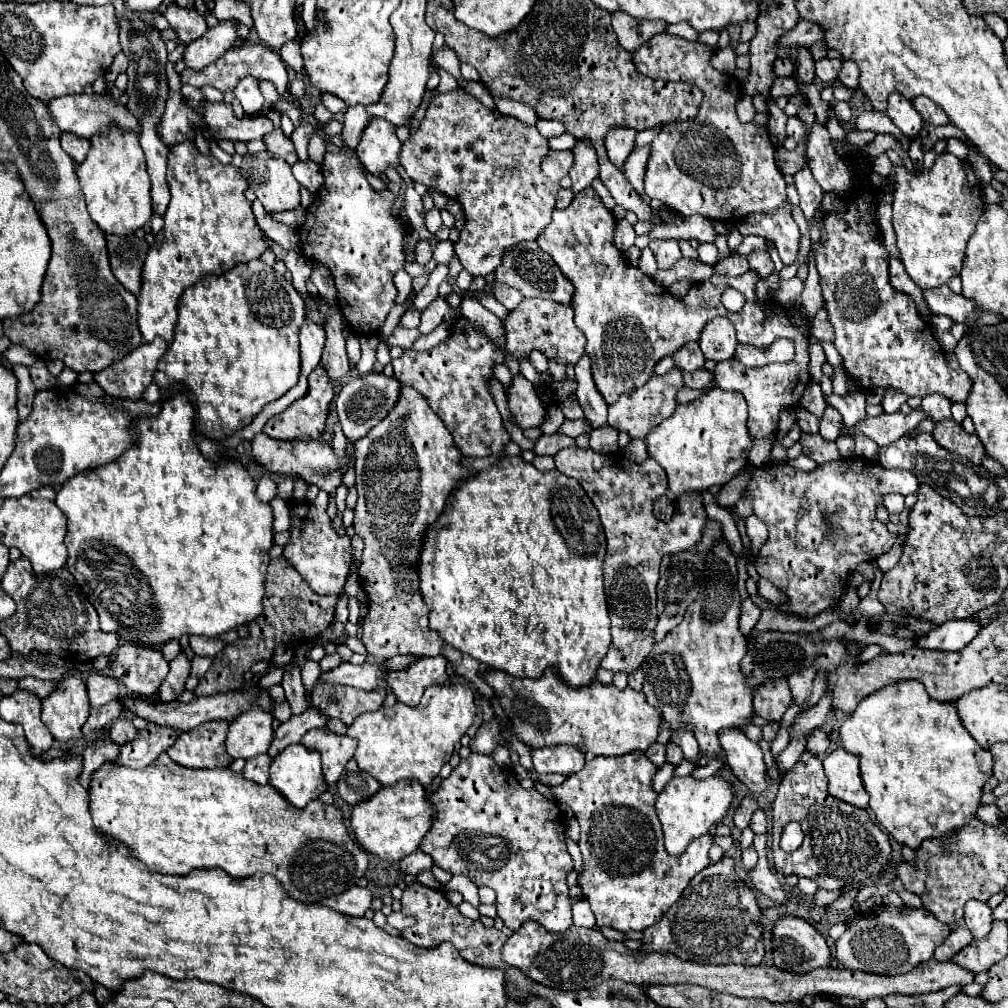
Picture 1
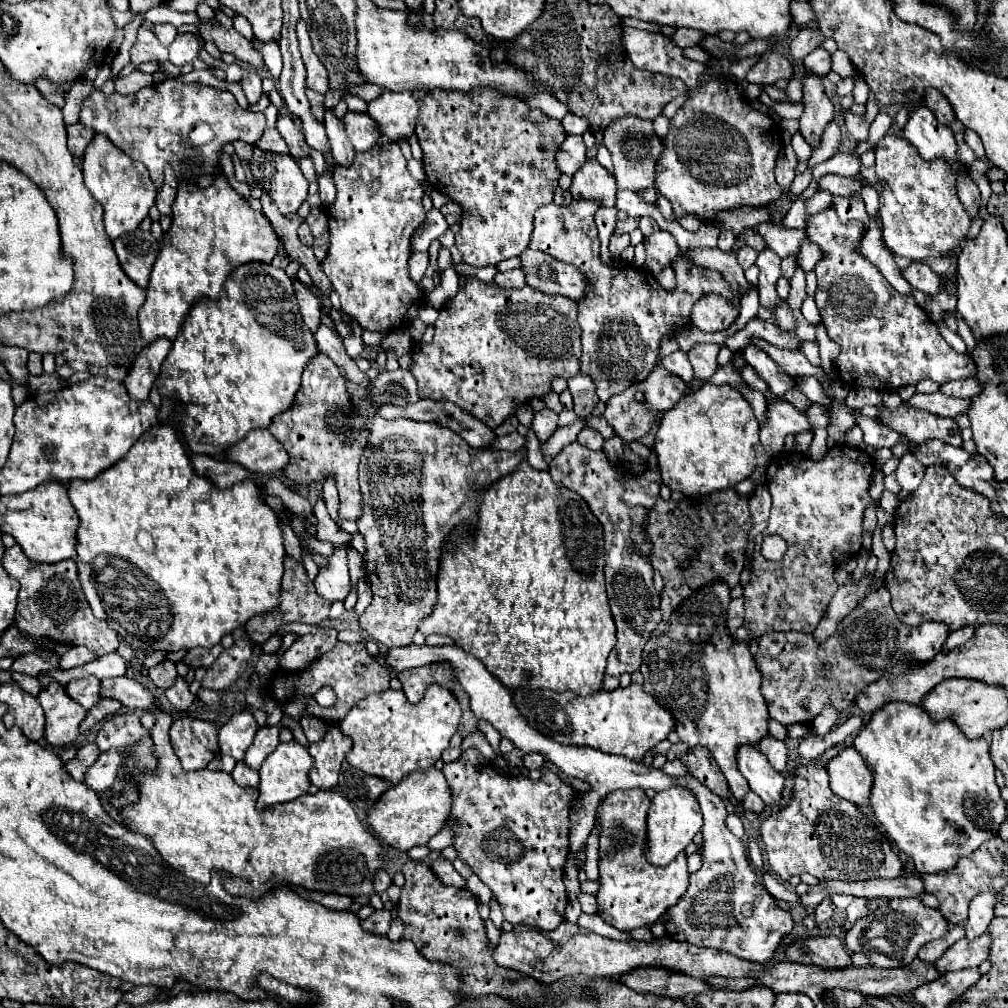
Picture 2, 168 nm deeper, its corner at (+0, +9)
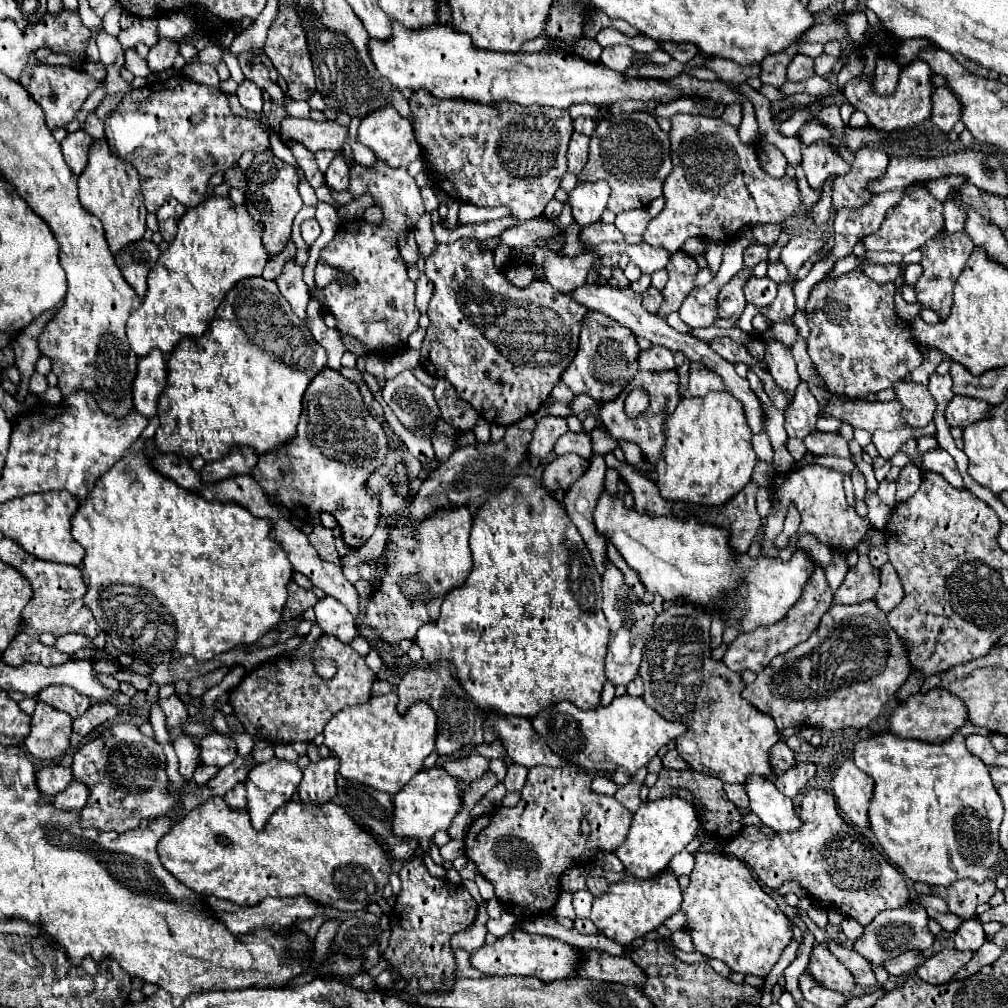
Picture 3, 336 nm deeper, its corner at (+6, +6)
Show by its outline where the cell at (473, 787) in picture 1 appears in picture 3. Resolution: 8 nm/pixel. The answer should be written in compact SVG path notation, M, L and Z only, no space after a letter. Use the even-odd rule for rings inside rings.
M564 764L564 766L558 766L558 768L552 768L552 766L532 766L532 768L528 770L526 784L524 784L524 788L522 788L522 792L520 792L520 802L518 802L516 806L512 806L512 808L496 808L496 812L484 814L484 816L476 818L476 820L472 822L472 826L468 828L468 834L466 834L466 838L464 838L466 856L478 866L478 872L494 884L496 898L498 898L508 910L514 912L514 916L518 918L518 922L524 920L524 918L530 918L530 916L534 916L534 914L544 914L544 912L548 912L548 910L554 908L554 904L558 902L558 896L560 896L560 876L562 876L568 868L580 866L582 862L588 862L588 860L594 860L594 854L596 854L598 850L602 850L602 852L612 852L612 850L616 850L616 846L620 846L620 842L624 842L624 838L626 838L626 834L628 834L630 820L632 820L634 814L632 814L628 808L624 808L614 796L594 794L592 788L590 788L590 784L592 784L592 776L588 774L588 770L582 770L580 766L574 766L574 764ZM582 820L592 822L592 836L584 836L584 834L582 834L582 828L580 828L580 826L582 826Z

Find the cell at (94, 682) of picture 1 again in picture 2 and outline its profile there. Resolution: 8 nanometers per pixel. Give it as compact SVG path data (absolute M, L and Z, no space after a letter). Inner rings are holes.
M90 675L84 679L74 679L66 685L68 695L72 695L72 699L76 699L84 709L90 709L98 703L100 699L100 679Z

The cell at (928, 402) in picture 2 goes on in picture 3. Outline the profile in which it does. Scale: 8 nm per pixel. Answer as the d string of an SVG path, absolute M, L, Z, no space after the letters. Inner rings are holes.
M954 396L946 408L946 420L950 426L966 428L980 420L986 420L990 416L990 410L992 410L992 404L984 400L976 400L968 396Z

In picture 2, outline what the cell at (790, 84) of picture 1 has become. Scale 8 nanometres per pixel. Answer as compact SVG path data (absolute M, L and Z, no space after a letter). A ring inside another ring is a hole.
M766 51L746 75L750 83L758 83L758 85L772 85L780 79L792 79L792 77L794 77L792 63L784 59L778 51Z

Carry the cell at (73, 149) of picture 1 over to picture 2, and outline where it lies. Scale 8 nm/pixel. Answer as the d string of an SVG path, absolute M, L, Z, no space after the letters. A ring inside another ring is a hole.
M80 123L68 125L68 149L72 151L72 155L82 159L82 153L92 137L94 137L94 131L90 131L88 127L82 127Z

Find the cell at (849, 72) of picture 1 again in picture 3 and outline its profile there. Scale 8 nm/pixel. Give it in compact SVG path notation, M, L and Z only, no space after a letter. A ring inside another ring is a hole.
M822 54L822 56L818 56L818 58L814 60L814 72L816 72L818 76L826 76L828 72L832 72L832 68L834 68L836 60L838 60L838 58L834 58L834 56L828 56L828 54Z

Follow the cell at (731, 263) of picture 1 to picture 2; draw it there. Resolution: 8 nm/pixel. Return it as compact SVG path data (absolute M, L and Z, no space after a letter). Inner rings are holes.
M740 247L740 249L736 251L736 259L738 259L738 265L740 265L742 269L752 267L754 261L756 261L756 257L758 257L758 251L754 251L754 249L750 249L750 247Z

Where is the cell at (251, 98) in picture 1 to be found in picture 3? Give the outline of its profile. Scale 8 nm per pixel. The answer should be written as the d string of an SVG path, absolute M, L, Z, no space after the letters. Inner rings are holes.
M244 80L238 90L236 90L236 96L240 100L240 104L246 108L246 110L252 110L252 112L262 112L262 90L250 82L250 80Z

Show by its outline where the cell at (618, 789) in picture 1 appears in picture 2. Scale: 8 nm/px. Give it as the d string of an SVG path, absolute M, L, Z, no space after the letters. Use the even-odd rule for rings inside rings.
M624 789L608 793L596 811L596 821L600 829L600 849L598 849L598 869L600 869L600 891L598 915L620 931L632 931L636 927L656 923L670 905L688 889L688 857L678 855L674 863L658 867L646 859L646 815L650 799L642 789Z

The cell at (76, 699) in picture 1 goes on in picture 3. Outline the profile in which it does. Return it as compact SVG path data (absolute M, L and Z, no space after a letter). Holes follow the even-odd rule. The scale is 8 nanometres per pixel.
M36 702L30 734L24 738L24 746L38 760L54 760L68 750L70 734L72 718L68 714L52 710L52 706L46 706L44 702Z

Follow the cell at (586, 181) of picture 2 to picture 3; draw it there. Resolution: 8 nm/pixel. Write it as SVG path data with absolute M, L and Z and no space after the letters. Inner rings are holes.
M592 182L592 184L578 184L570 192L570 206L576 224L590 226L600 222L602 212L606 210L610 190L608 182Z

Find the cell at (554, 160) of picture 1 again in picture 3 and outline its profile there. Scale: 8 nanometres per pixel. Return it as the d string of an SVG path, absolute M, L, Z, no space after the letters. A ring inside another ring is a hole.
M580 132L572 134L570 148L568 148L568 172L580 174L580 170L588 160L588 142L590 138L586 134L580 134Z

